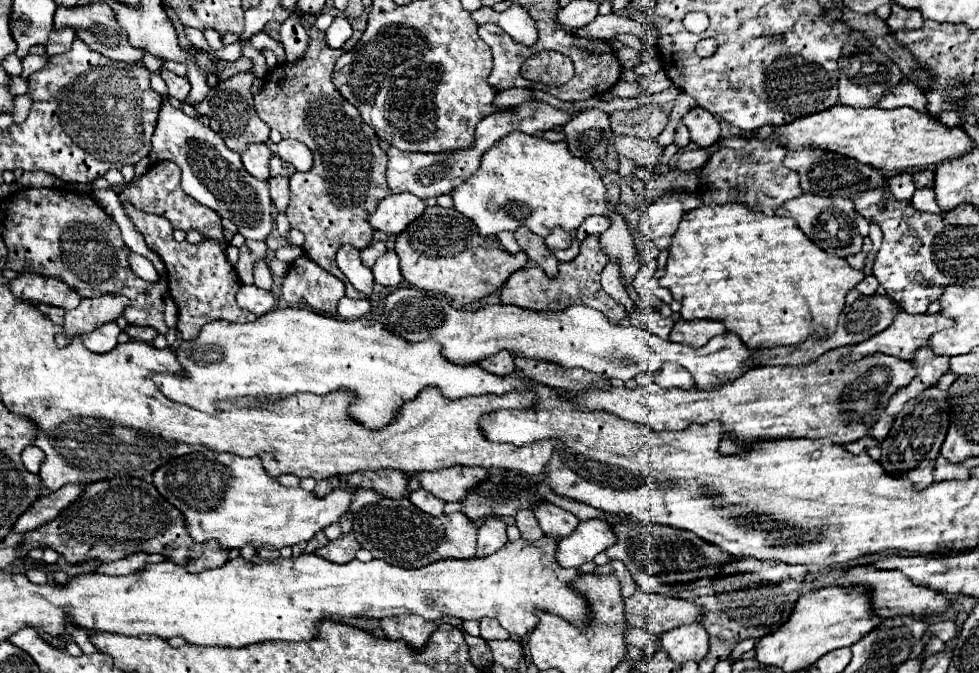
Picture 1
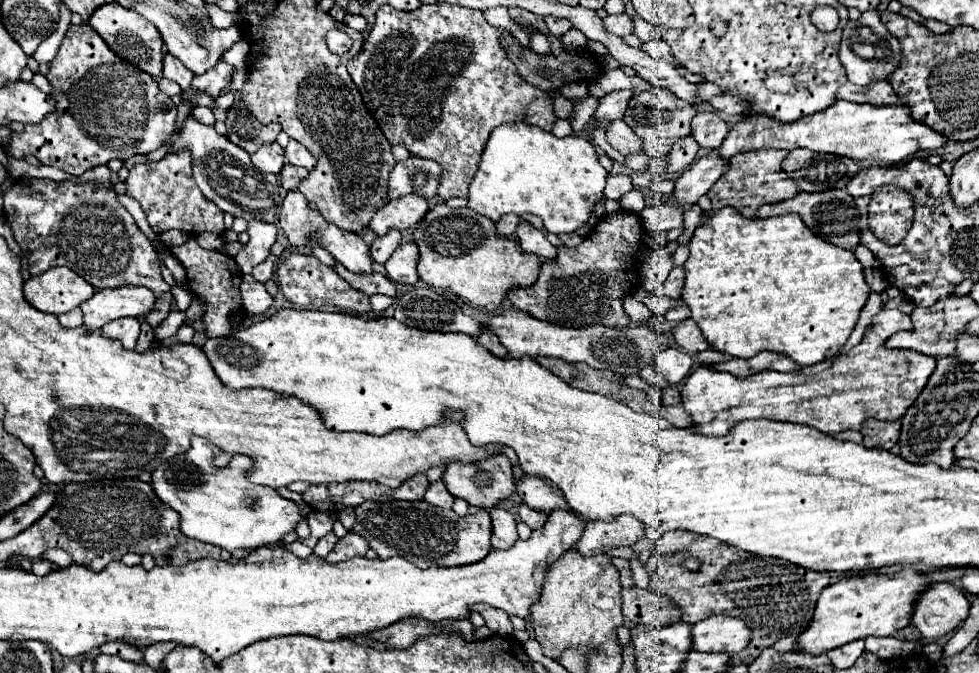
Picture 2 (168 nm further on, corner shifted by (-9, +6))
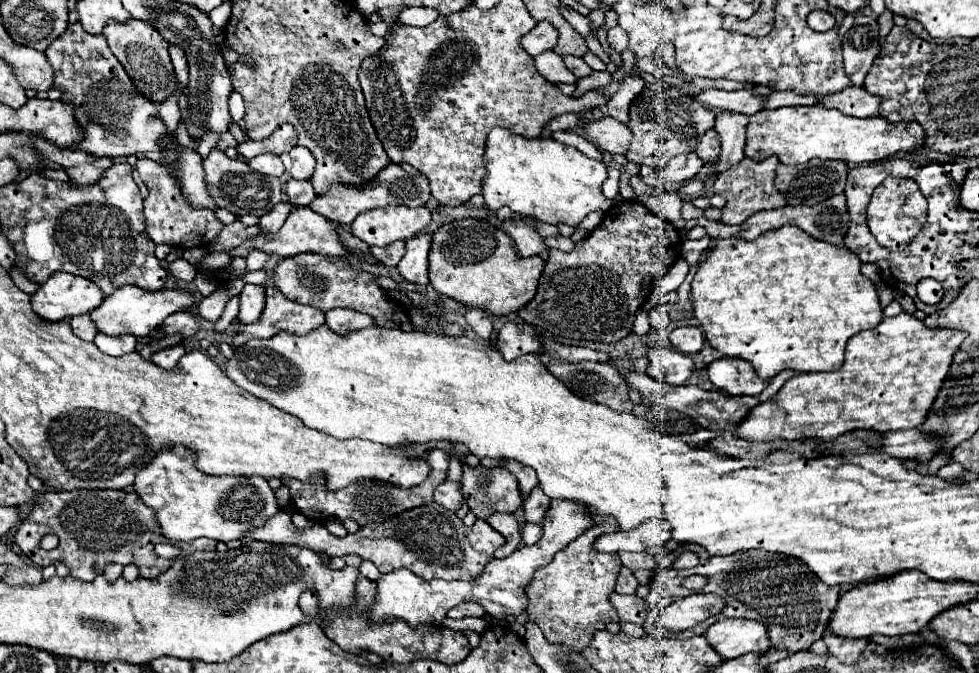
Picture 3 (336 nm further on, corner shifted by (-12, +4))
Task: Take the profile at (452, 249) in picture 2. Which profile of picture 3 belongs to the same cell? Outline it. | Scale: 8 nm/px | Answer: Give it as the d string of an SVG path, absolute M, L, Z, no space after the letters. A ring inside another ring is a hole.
M462 218L442 224L434 232L430 252L430 284L436 292L466 306L478 306L488 314L506 316L510 312L518 312L534 298L544 264L542 256L520 256L514 242L486 220Z

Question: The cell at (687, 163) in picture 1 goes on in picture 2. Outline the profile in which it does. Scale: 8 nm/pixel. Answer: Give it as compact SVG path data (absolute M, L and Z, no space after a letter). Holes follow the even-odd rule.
M837 100L827 110L809 114L795 122L777 122L765 116L745 116L737 122L723 144L717 148L717 154L725 160L739 152L759 150L759 148L809 148L815 152L847 156L855 160L869 160L881 166L893 166L909 156L915 156L919 150L937 152L947 144L945 134L931 130L927 124L913 120L909 106L869 106L847 100Z

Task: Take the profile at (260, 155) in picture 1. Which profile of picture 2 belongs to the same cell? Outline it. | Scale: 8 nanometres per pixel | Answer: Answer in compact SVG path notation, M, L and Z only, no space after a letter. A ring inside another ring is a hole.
M277 142L265 144L261 146L255 154L251 154L253 164L261 170L261 172L271 172L271 174L279 174L283 162L283 148Z

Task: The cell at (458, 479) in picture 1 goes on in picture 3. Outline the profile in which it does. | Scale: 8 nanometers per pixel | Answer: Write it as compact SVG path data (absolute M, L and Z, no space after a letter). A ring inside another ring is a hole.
M464 466L462 496L480 520L486 520L494 512L516 512L524 502L518 480L510 472L484 466Z

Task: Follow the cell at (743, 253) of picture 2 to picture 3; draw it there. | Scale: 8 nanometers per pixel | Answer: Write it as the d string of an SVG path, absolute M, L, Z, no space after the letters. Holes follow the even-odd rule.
M780 228L776 232L768 232L752 242L748 240L740 240L740 238L726 238L726 240L716 240L716 248L714 250L708 250L706 254L702 254L702 264L692 280L692 306L694 306L694 316L696 320L700 322L700 326L704 328L704 334L710 342L710 346L718 352L722 352L724 356L732 356L732 358L742 358L742 360L748 360L756 374L760 378L774 378L778 372L790 368L794 372L832 372L832 370L838 370L842 364L844 364L844 348L846 348L846 342L848 338L852 338L854 334L862 332L862 330L870 330L870 328L876 328L876 324L882 322L884 318L884 312L882 312L882 306L880 306L880 300L878 300L878 292L874 288L874 284L860 272L860 258L848 250L846 246L834 246L834 244L828 244L828 242L822 242L822 240L816 240L812 236L808 236L806 232L800 232L800 228Z

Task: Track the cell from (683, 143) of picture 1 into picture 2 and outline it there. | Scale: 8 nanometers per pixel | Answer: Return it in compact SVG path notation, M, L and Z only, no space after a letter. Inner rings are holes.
M691 134L679 138L677 144L669 152L667 172L683 172L683 170L687 170L689 164L695 160L697 152L699 152L699 144L695 142L695 138L691 138Z

